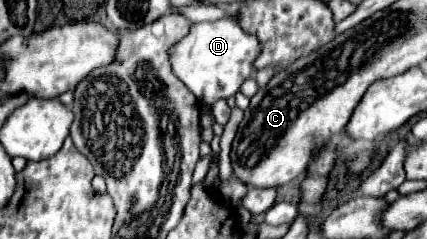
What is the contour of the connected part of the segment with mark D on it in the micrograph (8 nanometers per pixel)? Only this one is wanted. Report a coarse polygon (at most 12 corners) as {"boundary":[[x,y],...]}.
{"boundary":[[238,20],[192,24],[172,72],[202,102],[234,96],[260,44]]}

